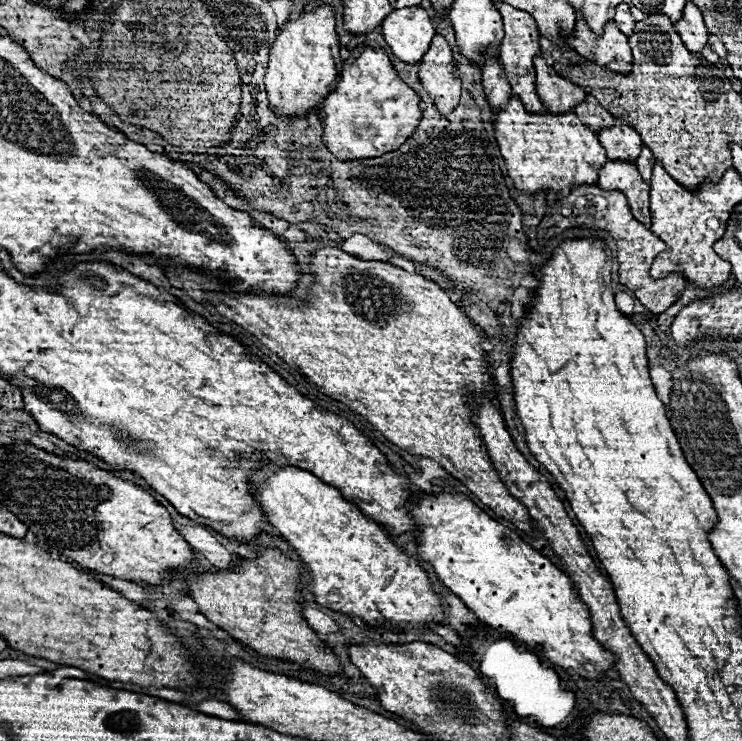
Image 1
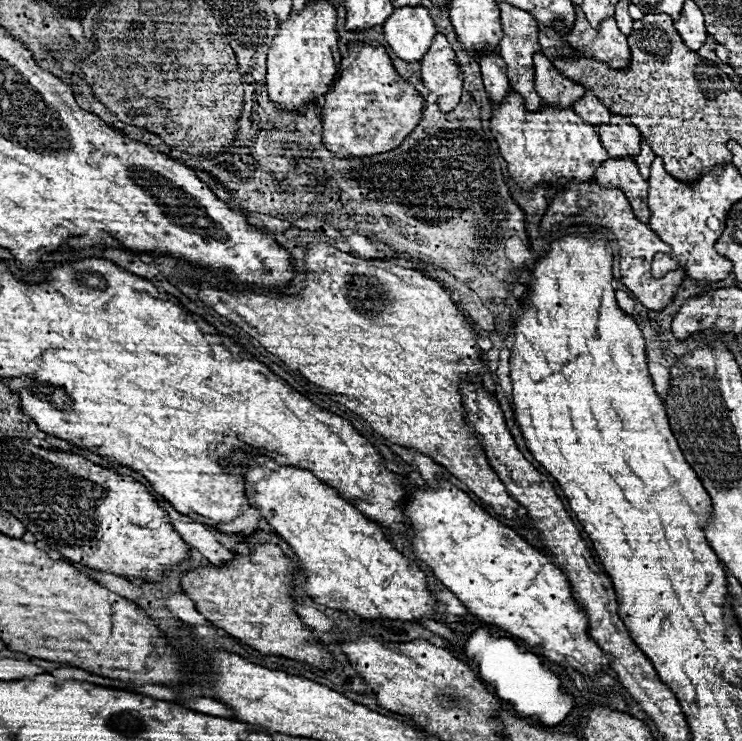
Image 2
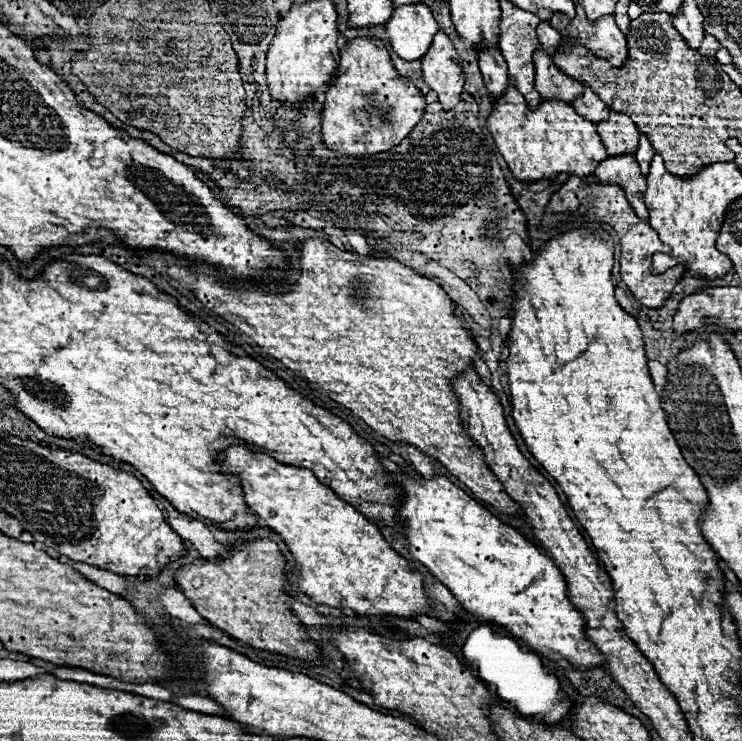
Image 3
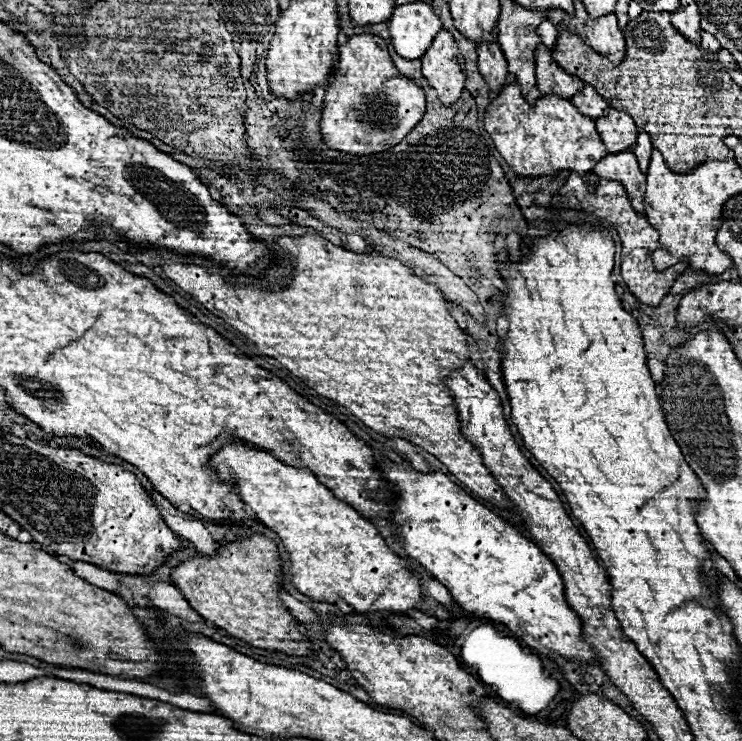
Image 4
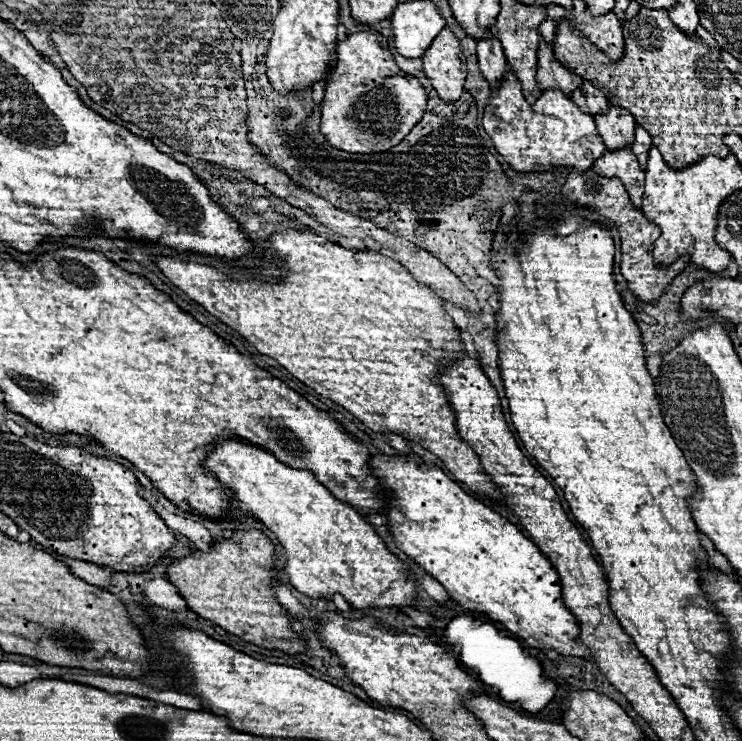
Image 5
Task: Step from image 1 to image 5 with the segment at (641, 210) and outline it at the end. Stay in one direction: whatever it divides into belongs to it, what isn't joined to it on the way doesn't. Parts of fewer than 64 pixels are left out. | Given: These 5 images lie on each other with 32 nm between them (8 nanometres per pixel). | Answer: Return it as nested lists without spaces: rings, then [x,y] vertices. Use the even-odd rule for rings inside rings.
[[[620,148],[620,150],[606,150],[598,160],[594,160],[592,166],[598,174],[604,174],[606,178],[620,178],[630,194],[630,200],[636,208],[642,204],[642,192],[644,192],[644,170],[640,168],[632,148]]]

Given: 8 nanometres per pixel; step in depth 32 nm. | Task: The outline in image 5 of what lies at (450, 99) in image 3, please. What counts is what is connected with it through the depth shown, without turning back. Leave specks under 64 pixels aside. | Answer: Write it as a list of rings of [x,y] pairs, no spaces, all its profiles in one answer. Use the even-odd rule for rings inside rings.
[[[444,28],[422,56],[424,74],[444,102],[462,96],[466,80],[466,62],[462,58],[460,40],[450,28]]]

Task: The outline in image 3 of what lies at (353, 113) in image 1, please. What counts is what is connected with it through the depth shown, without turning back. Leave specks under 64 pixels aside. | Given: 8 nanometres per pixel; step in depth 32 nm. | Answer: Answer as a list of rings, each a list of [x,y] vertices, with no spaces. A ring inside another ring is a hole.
[[[354,38],[340,50],[338,72],[334,74],[322,108],[322,138],[330,150],[346,156],[370,156],[398,146],[424,114],[424,94],[402,78],[382,40]]]

